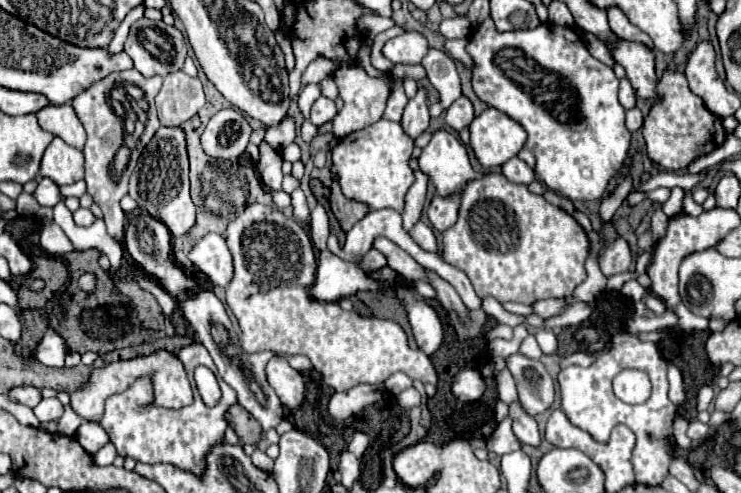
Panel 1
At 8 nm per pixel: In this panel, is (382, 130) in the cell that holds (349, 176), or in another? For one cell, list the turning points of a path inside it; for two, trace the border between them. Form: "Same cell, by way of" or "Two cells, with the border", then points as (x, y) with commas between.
Same cell, by way of (375, 156)

